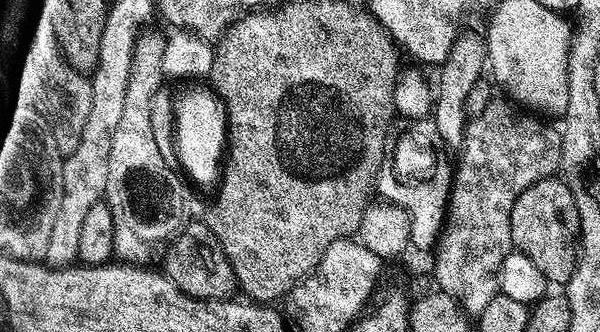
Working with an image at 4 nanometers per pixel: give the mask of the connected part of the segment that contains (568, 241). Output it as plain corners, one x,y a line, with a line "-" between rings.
557,175
545,177
539,183
527,187
527,191
523,191
523,195
515,201
515,207
511,211
511,239
514,250
531,259
531,262
542,271
548,284
553,287
569,285
571,275
577,266
577,250
581,240
581,220
579,207
575,203
574,186
569,186
567,182
560,181
559,178
560,176

